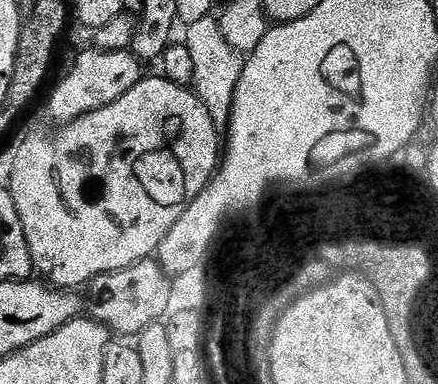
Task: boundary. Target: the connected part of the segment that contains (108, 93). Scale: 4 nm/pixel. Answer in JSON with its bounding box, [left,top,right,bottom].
[50,46,144,125]

